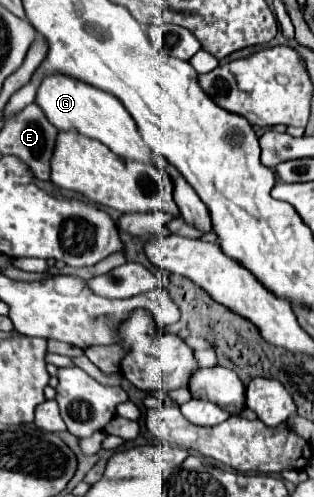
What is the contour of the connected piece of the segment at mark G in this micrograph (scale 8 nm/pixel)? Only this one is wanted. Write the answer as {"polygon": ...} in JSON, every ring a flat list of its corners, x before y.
{"polygon":[[49,74,37,86,35,104,43,110,45,118,57,130,73,128,79,134,103,142,111,152,119,154,121,158,151,164,149,146,141,142,141,136,137,134,137,126,133,126,133,118,129,118,129,112,125,110,125,106,121,106,121,102,117,102,117,98,113,98,113,94,105,94,103,90,97,90,95,86,89,86,67,74]]}

